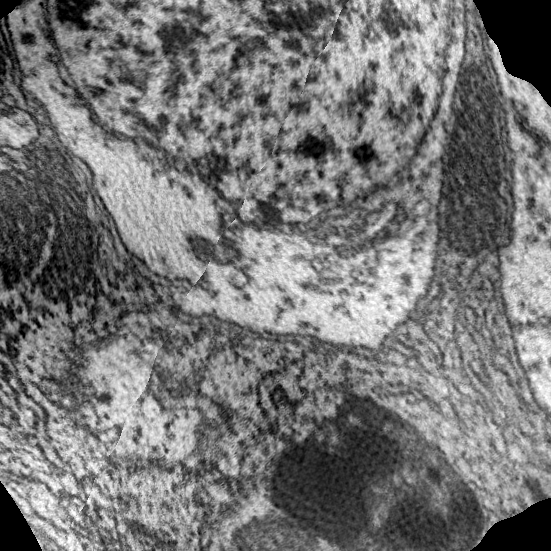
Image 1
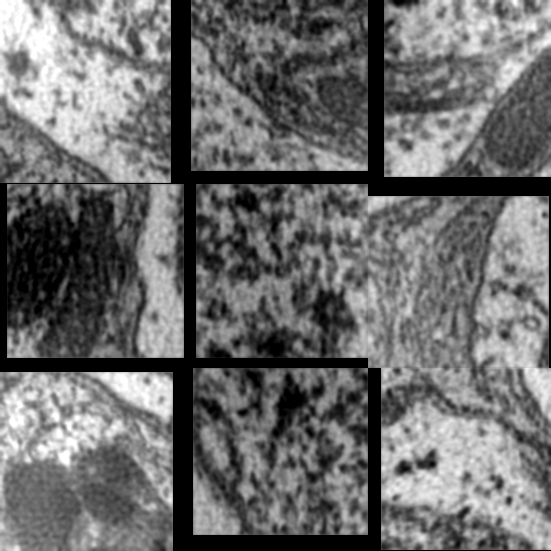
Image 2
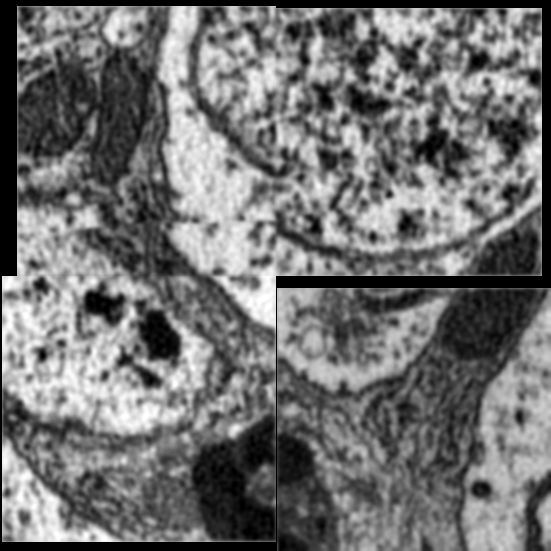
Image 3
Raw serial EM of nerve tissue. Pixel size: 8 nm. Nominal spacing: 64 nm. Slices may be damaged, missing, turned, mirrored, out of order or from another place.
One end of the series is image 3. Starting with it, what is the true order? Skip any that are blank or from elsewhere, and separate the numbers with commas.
3, 2, 1

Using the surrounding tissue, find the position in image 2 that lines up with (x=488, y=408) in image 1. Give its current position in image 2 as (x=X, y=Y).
(x=416, y=342)

